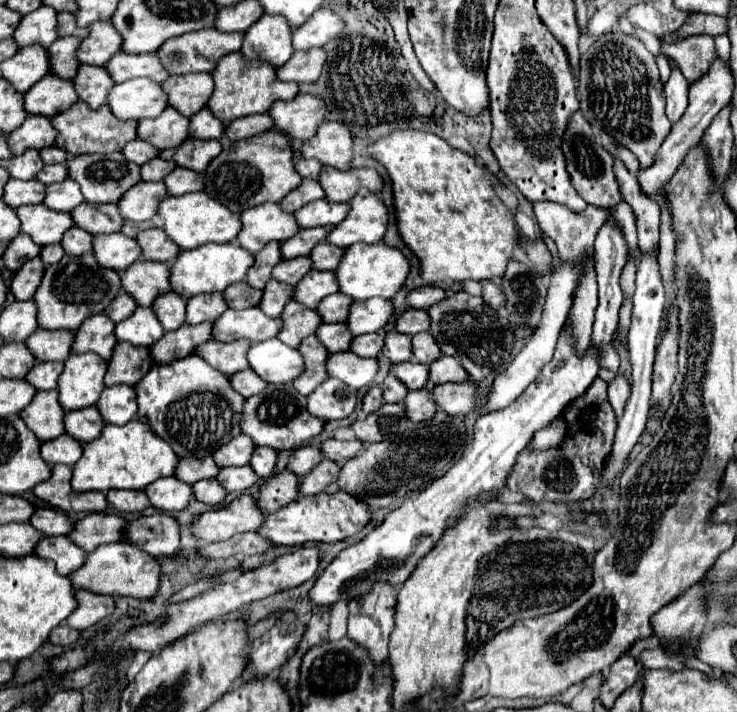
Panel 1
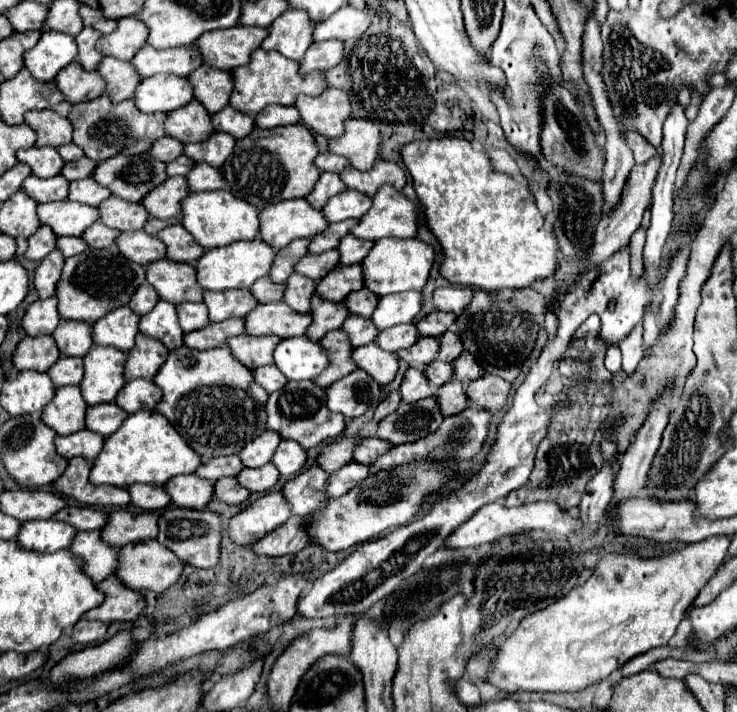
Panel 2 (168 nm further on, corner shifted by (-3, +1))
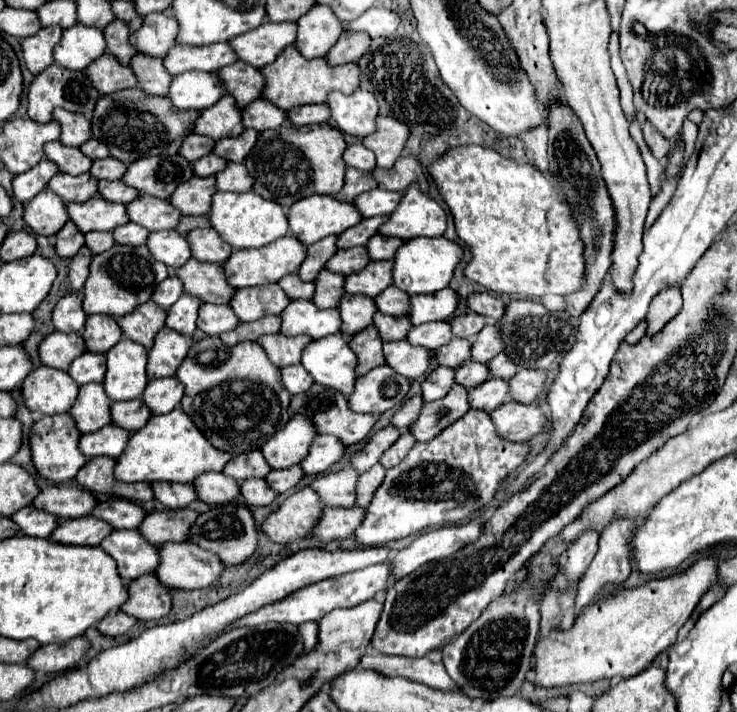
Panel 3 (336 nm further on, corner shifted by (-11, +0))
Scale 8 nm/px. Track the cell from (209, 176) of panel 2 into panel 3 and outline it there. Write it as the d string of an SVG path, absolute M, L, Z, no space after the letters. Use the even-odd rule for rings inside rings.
M227 164L227 168L217 178L217 190L231 190L231 192L247 192L253 186L253 178L249 176L247 168L243 164Z

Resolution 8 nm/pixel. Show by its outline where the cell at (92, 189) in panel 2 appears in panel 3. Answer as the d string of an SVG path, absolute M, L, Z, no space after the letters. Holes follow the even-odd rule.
M101 180L99 182L99 194L111 202L123 202L129 204L135 198L139 198L139 190L135 190L133 186L127 186L123 180Z

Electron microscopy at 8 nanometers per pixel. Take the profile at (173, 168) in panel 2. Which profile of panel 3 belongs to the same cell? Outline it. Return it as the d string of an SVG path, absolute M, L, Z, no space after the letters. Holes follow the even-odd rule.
M207 154L201 160L193 162L193 170L195 176L215 176L217 172L221 172L229 162L225 158L219 158L215 154Z

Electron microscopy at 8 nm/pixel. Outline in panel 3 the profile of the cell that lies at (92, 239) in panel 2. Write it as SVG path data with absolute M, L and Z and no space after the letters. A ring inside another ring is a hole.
M129 222L127 226L119 226L119 228L113 232L113 238L115 238L115 242L119 242L119 244L141 246L141 244L147 242L149 232L147 232L143 226L139 226L139 224L135 224L135 222Z

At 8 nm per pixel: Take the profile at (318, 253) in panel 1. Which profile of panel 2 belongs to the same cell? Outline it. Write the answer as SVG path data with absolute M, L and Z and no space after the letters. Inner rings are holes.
M351 235L343 237L343 241L339 241L339 245L337 245L339 263L341 265L355 265L349 261L363 261L363 257L367 255L367 249L371 249L371 243L373 241L361 241L361 239L355 239Z

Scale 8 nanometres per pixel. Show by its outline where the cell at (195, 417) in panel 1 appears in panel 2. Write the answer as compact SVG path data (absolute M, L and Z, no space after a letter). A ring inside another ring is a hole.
M187 347L173 349L153 377L153 383L163 393L155 411L161 413L203 459L239 453L247 441L253 441L265 431L263 405L269 395L255 385L251 371L235 361L225 347L199 353Z

